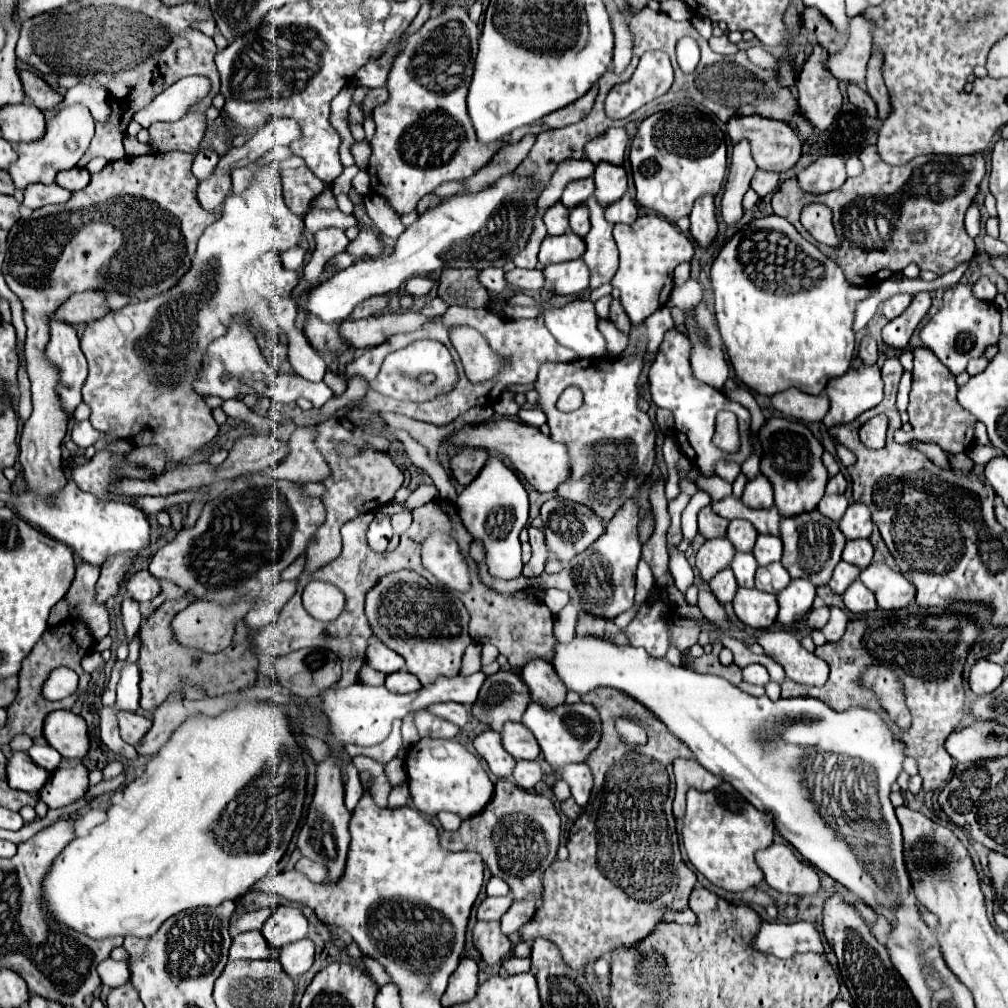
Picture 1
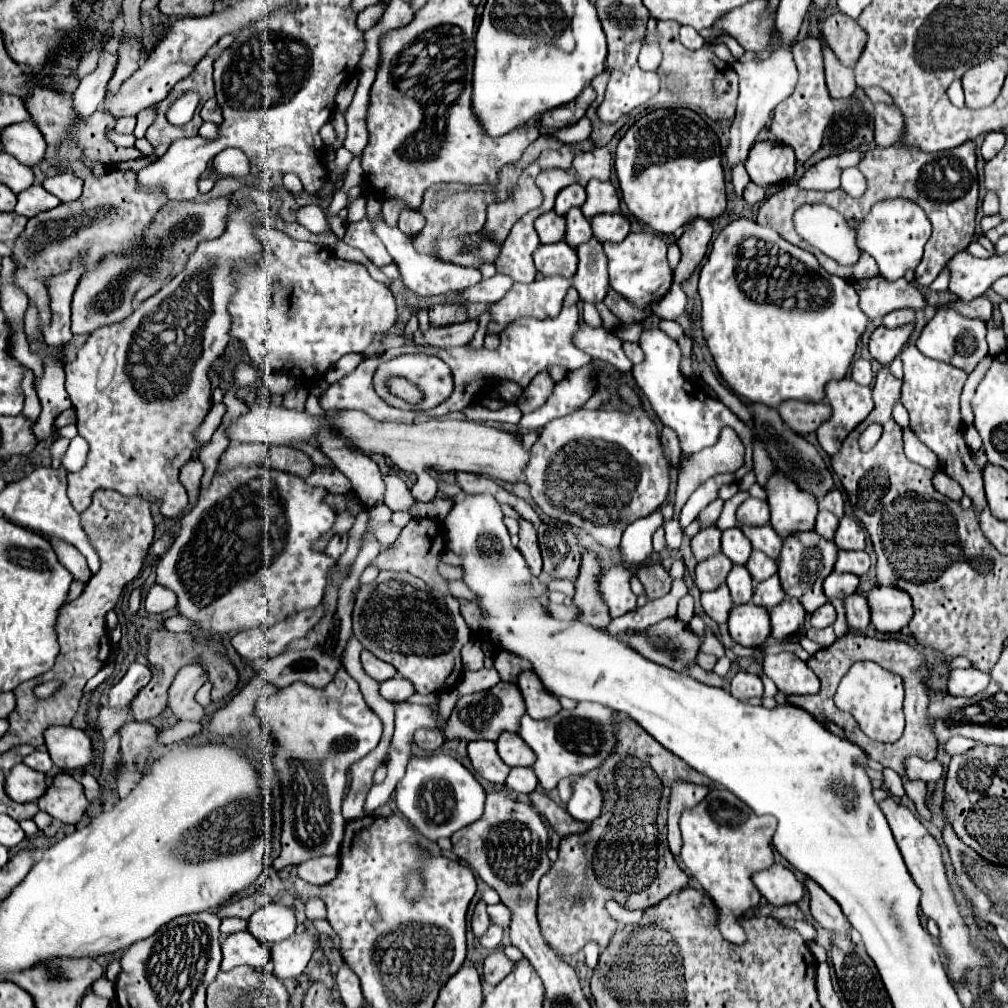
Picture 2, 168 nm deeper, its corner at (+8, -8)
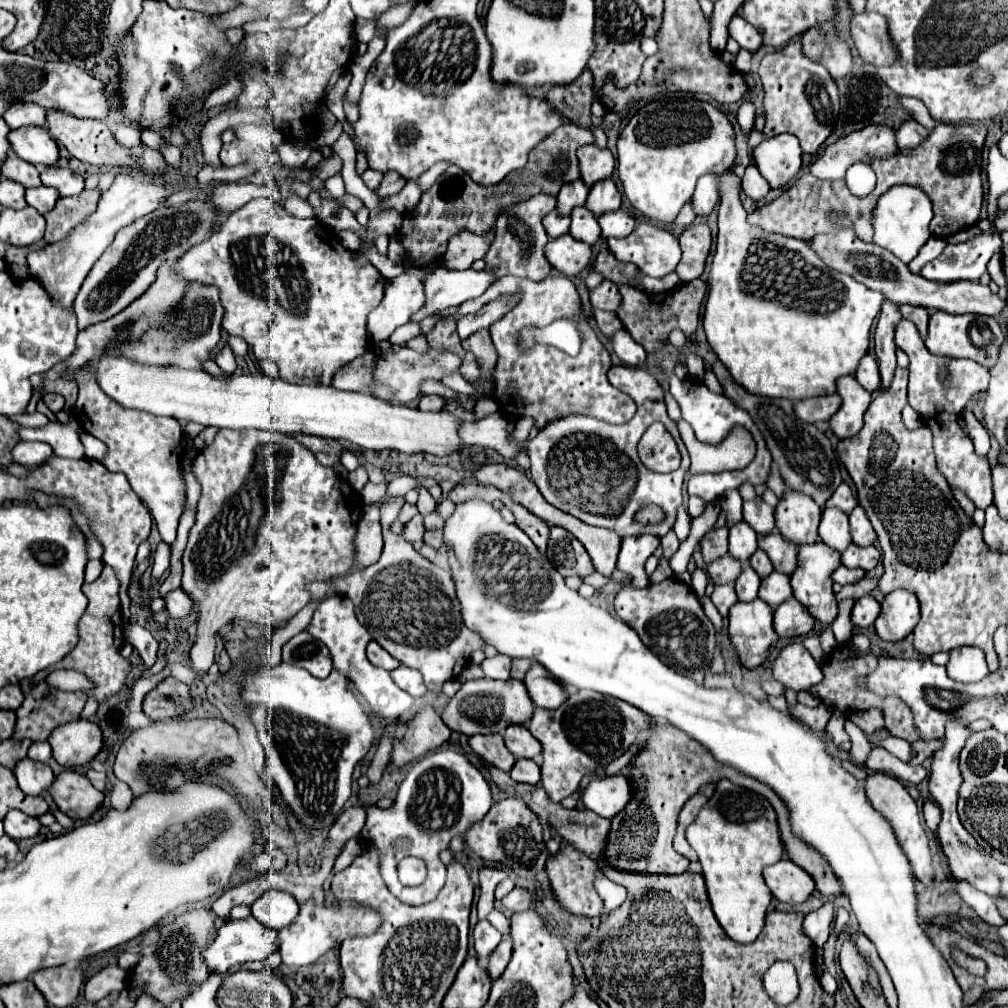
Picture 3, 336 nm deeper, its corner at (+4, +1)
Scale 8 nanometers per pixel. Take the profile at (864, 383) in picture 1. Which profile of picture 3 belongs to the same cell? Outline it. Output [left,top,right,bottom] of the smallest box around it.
[829,374,871,440]

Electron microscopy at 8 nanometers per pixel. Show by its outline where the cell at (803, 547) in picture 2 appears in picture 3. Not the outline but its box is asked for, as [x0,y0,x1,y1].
[791,540,841,624]

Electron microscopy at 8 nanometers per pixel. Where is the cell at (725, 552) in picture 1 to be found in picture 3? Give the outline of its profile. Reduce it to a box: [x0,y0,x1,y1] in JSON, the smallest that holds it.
[707,554,741,584]

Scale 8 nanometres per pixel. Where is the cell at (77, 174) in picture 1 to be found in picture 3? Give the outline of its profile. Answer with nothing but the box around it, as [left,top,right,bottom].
[41,166,85,196]

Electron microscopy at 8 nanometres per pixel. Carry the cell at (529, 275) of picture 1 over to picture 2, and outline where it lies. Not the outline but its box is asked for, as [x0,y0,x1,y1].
[449,275,513,305]

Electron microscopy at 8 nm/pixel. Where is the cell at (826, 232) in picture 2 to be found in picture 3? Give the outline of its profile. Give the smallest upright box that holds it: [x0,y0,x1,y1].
[811,220,1005,316]

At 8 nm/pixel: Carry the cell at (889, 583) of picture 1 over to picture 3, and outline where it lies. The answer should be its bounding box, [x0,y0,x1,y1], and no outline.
[875,590,919,642]

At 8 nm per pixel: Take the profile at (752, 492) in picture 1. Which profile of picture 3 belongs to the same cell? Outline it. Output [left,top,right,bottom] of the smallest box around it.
[743,496,775,534]

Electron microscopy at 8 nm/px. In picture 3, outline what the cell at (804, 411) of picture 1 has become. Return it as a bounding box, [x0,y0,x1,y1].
[795,394,839,422]

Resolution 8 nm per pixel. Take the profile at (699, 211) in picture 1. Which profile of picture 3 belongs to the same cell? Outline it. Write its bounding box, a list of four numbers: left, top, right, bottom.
[677,224,711,282]

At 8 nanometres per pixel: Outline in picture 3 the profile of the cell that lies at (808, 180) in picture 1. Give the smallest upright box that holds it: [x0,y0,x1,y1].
[811,126,897,180]

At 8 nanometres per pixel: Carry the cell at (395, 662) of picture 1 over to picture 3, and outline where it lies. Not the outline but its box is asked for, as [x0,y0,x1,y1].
[367,640,399,670]

